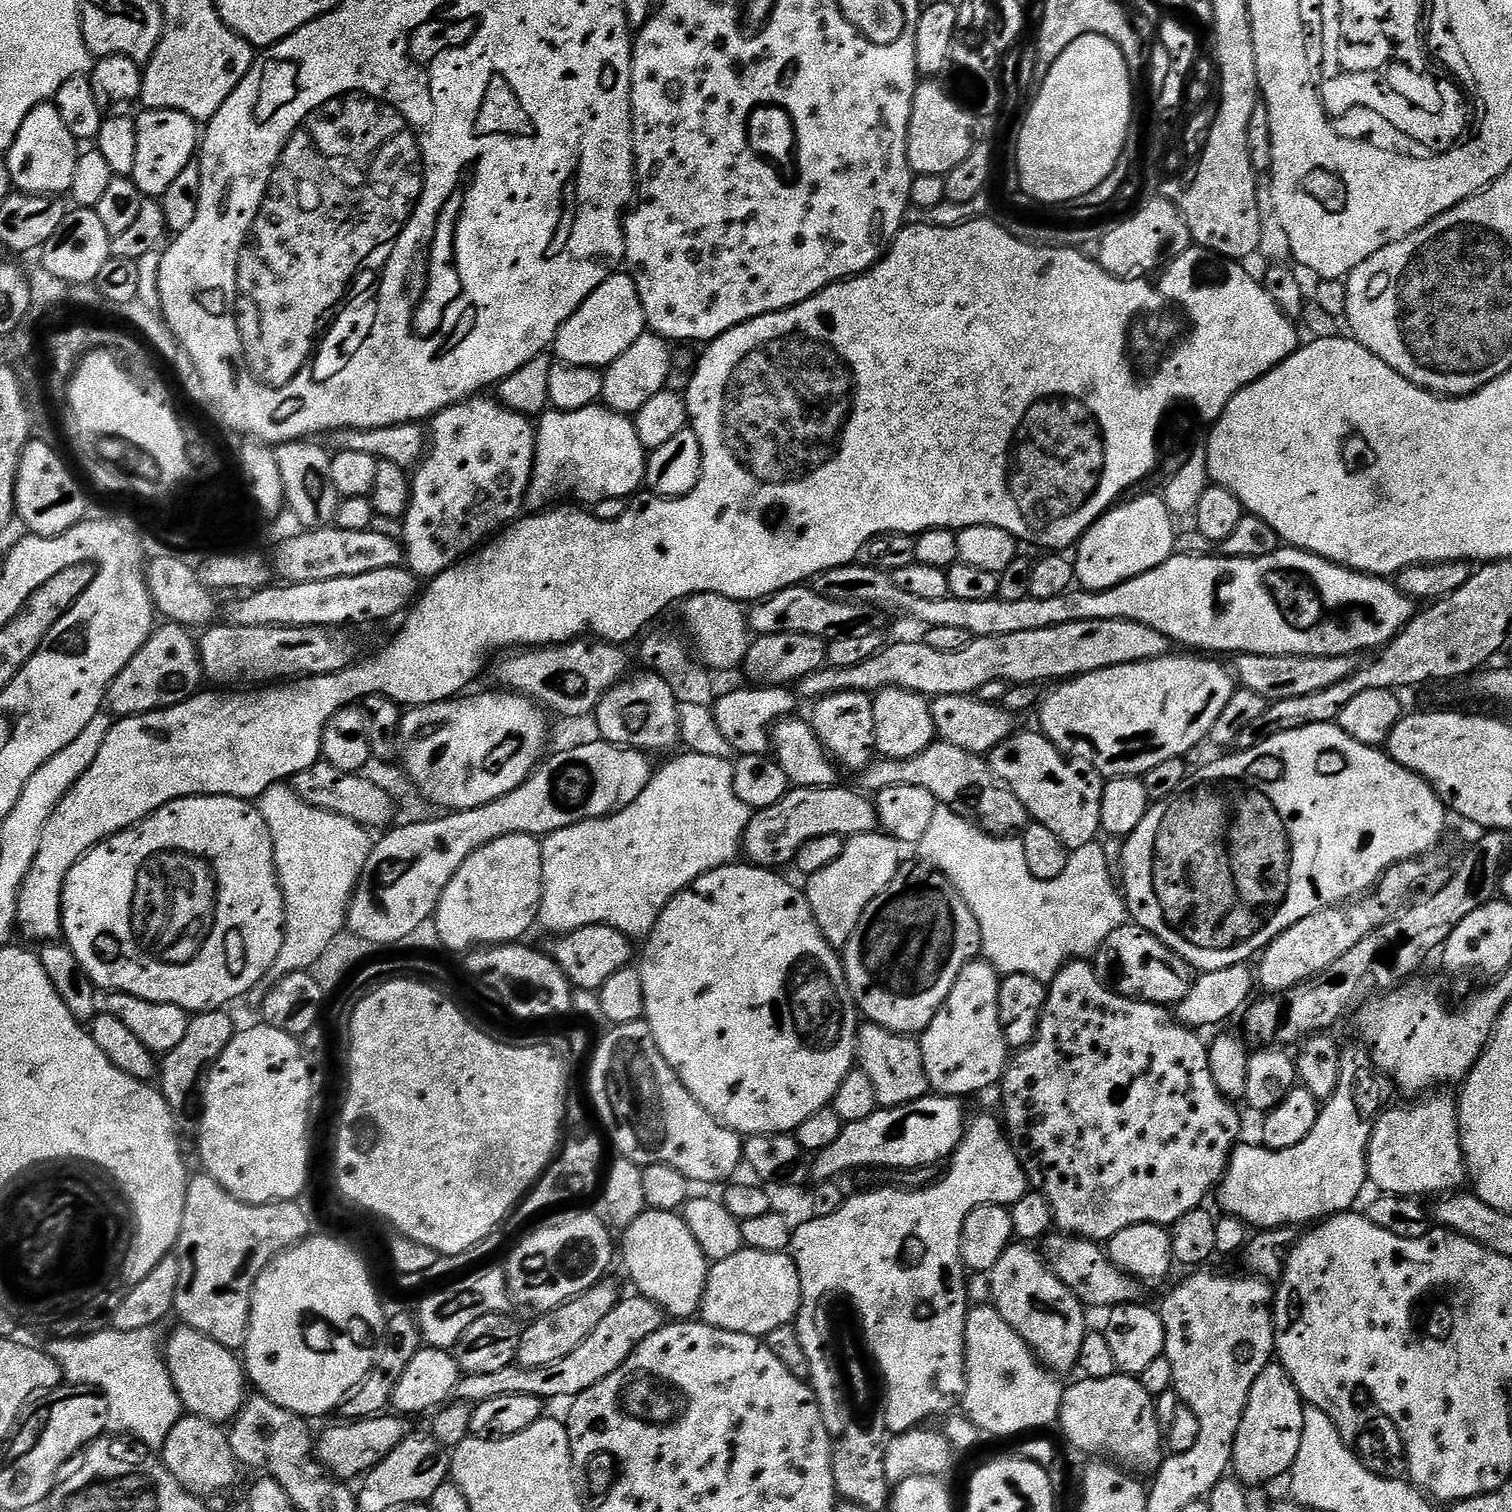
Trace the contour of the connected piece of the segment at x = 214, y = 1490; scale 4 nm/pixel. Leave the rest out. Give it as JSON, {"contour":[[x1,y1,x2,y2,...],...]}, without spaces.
{"contour":[[191,1414,181,1416,174,1430,170,1430,170,1438,166,1438,162,1449,162,1463,190,1495,201,1498,227,1493,227,1488,236,1480,238,1469,227,1431,221,1425]]}

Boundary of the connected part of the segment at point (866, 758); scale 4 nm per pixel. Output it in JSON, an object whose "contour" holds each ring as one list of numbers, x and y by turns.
{"contour":[[839,692,821,696,811,705,810,723,822,746,841,769,849,768,853,774,867,768,874,759,876,731,872,701,873,697,866,692]]}

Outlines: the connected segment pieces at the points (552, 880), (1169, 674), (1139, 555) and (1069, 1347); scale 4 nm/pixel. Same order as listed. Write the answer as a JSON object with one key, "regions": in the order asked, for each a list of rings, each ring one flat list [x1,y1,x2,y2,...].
{"regions":[[[685,751,684,756,676,756,669,764,664,764,655,769,652,774,652,781,646,786,646,790,642,790,642,794,638,794,638,798,634,798,634,802,630,802,630,806,626,806,621,812,615,812,613,816,604,816,601,820,587,820,586,822,578,822,574,826,566,826,562,830,552,832,542,840,542,902,540,903,539,927,545,928,548,932,556,932,555,934,571,934,577,932,579,928,585,928,591,924,610,924,613,926,625,926,624,924,636,924,636,928,641,934,647,934,654,930,654,926,658,922,658,918,662,914,664,907,670,903,675,896,682,890,686,890,695,880,702,874,712,872,716,868,722,868,725,864,733,863,741,855,742,845,744,843,744,831,750,822,753,809,746,806,746,802,742,802,742,798,738,798,738,794,734,794,734,770,732,769,733,761,726,757,711,757,705,754,698,754,691,751]],[[1184,654,1188,656,1159,656,1153,660,1143,660,1137,664,1123,664,1122,666,1110,666,1097,672,1086,672,1082,676,1074,676,1063,682,1057,683,1048,693,1043,693,1042,699,1038,704,1038,713,1040,712,1039,731,1048,737,1049,742,1059,748,1065,756,1078,760,1085,760,1086,763,1092,764,1100,771,1100,775,1105,778,1115,778,1117,776,1138,776,1143,778,1147,772,1154,770,1161,762,1170,762,1187,757,1187,752,1191,748,1196,748,1200,743,1208,740,1208,732,1214,726,1218,714,1222,714,1226,702,1230,702,1234,691,1234,676,1231,671,1228,672,1219,664,1219,659,1209,658,1204,654]],[[1163,495,1127,500,1109,508,1075,545,1075,583,1081,589,1105,592,1107,588,1117,588,1130,578,1138,578,1138,574,1146,574,1146,570,1154,570,1154,566,1162,566,1177,551,1176,532,1172,529,1174,517,1164,505]],[[1013,1242,987,1273,992,1287,991,1303,1002,1318,1032,1349,1037,1361,1049,1371,1061,1374,1077,1367,1086,1325,1085,1305,1056,1277,1038,1255,1024,1242]]]}

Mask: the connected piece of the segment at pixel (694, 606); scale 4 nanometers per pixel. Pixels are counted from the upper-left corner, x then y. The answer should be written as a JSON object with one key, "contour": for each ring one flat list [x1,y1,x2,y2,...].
{"contour":[[700,592,683,601,680,610,686,628,696,646,699,656,697,659,707,669,732,670,743,665,749,652,752,634,748,627,747,613,742,608,743,605,739,601,714,592]]}

